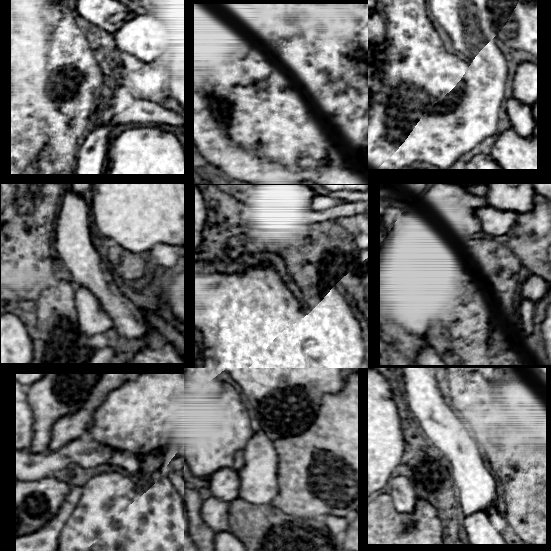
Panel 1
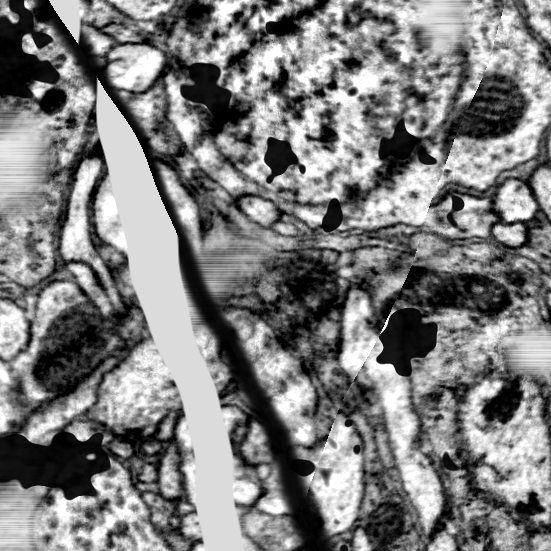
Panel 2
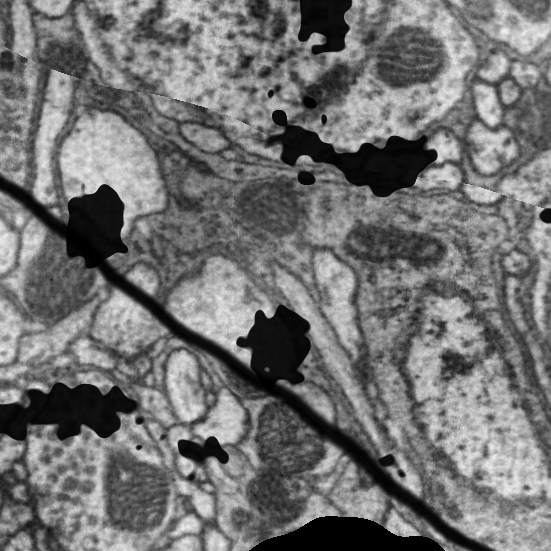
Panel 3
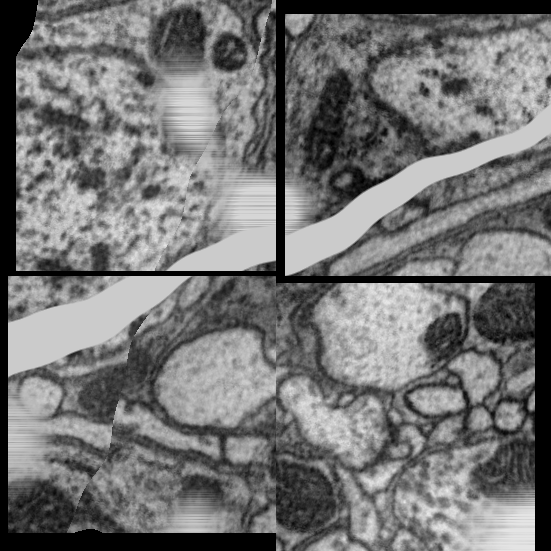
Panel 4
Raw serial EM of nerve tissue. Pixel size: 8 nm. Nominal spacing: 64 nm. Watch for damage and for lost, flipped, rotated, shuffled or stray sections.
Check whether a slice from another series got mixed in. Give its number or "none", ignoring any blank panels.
none

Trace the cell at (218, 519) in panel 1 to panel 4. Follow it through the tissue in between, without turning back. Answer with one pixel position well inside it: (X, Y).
(479, 419)

